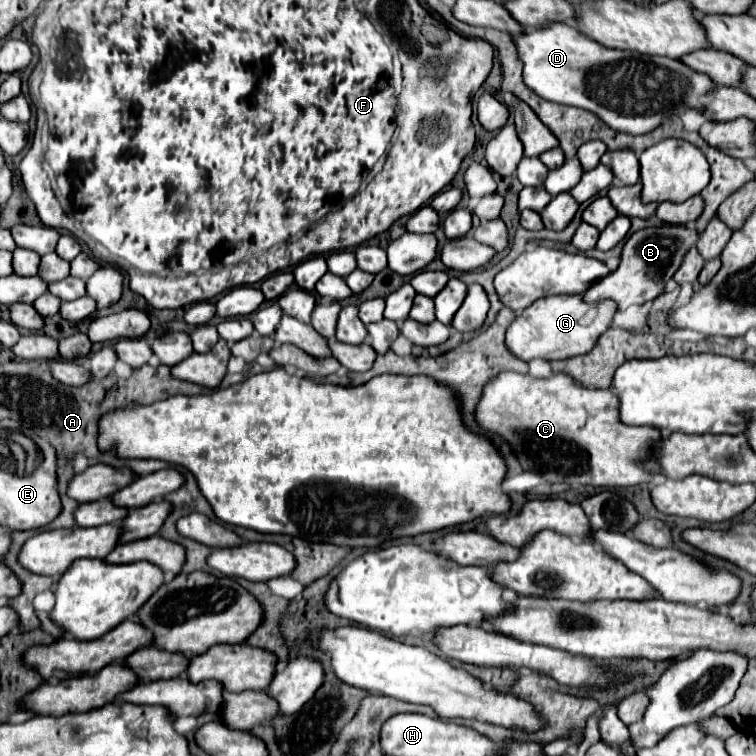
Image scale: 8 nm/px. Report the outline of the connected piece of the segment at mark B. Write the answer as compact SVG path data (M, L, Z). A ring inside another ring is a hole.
M656 226L656 228L644 228L634 232L622 250L620 266L606 278L598 280L590 286L590 290L584 294L586 302L598 302L598 300L614 300L620 310L626 310L632 304L644 304L646 300L654 300L664 292L666 282L676 274L676 270L682 264L682 258L686 252L698 242L698 230L688 226Z

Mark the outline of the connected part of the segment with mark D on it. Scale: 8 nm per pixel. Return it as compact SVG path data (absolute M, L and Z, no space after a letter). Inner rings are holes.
M554 22L546 28L526 30L526 34L514 36L514 42L520 52L520 60L524 62L524 82L530 90L534 90L540 98L556 104L576 106L596 114L608 128L624 134L648 134L656 130L664 120L676 114L680 108L692 108L702 112L708 104L708 94L716 88L714 80L702 72L688 68L682 60L648 56L640 52L624 52L612 50L596 40L590 40L586 34L578 32L578 28Z

